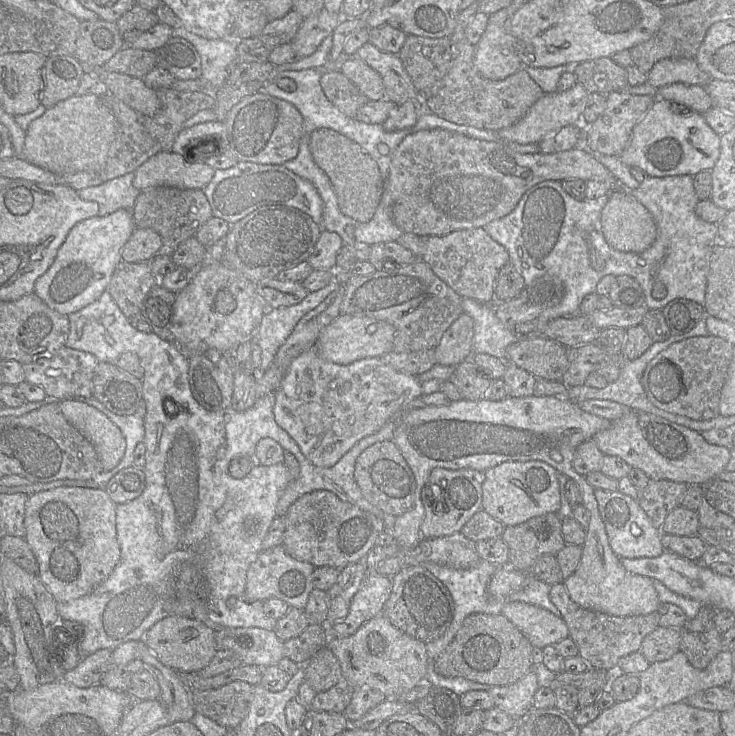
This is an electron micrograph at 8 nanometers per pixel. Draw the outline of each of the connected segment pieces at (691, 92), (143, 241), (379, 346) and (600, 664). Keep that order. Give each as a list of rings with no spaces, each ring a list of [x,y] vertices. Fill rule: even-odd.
[[[670,84],[657,89],[655,97],[670,101],[672,104],[678,103],[689,111],[700,114],[704,114],[713,107],[705,87],[701,85]]]
[[[136,227],[122,248],[122,261],[150,262],[162,246],[160,235],[148,228]]]
[[[340,314],[319,333],[315,347],[323,359],[347,365],[360,359],[382,357],[392,352],[394,334],[394,327],[387,322],[367,316]]]
[[[563,582],[552,584],[549,595],[551,602],[559,610],[561,618],[568,627],[569,637],[578,647],[578,655],[595,669],[617,671],[616,665],[619,659],[639,651],[644,637],[659,627],[656,613],[638,616],[612,616],[584,609],[570,599]]]

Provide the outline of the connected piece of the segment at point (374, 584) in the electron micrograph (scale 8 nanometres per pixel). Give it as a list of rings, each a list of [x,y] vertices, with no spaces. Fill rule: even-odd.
[[[368,572],[353,596],[346,617],[329,626],[332,636],[347,637],[364,623],[383,613],[392,591],[392,579]]]

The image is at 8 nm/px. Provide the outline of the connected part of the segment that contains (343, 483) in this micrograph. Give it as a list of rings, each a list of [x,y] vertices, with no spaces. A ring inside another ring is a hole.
[[[104,291],[100,297],[80,309],[79,311],[73,312],[68,315],[69,319],[69,334],[65,343],[65,347],[88,352],[92,354],[98,362],[107,362],[115,364],[116,360],[121,354],[125,352],[135,353],[140,360],[141,366],[144,370],[144,377],[142,379],[143,387],[143,400],[146,404],[146,416],[144,418],[145,436],[143,442],[146,446],[146,462],[143,468],[146,485],[142,494],[134,499],[133,501],[116,505],[116,530],[118,543],[120,545],[121,556],[120,560],[115,567],[111,575],[100,584],[92,593],[83,596],[81,598],[72,600],[66,603],[58,603],[58,614],[59,618],[65,621],[71,621],[77,623],[81,628],[81,651],[84,654],[92,654],[100,649],[114,649],[120,644],[130,640],[142,640],[146,632],[158,621],[170,615],[170,601],[174,599],[176,594],[175,590],[175,570],[176,568],[188,561],[189,559],[200,559],[203,573],[209,584],[209,596],[208,596],[208,614],[210,621],[216,627],[225,628],[247,628],[247,627],[258,627],[266,630],[274,630],[277,620],[268,616],[264,611],[264,601],[255,601],[248,603],[241,599],[244,594],[246,587],[246,577],[250,565],[258,558],[262,550],[262,542],[268,532],[268,529],[276,517],[283,517],[288,508],[301,496],[306,493],[310,493],[316,490],[328,490],[334,493],[342,501],[346,501],[360,508],[361,510],[371,513],[380,518],[384,523],[384,532],[391,533],[393,535],[393,526],[397,516],[392,516],[383,513],[379,508],[372,505],[362,494],[359,486],[357,485],[354,478],[355,462],[359,455],[371,445],[392,440],[395,429],[395,420],[390,421],[381,427],[378,431],[371,435],[368,435],[359,440],[335,465],[328,468],[317,467],[313,465],[301,452],[301,449],[297,443],[289,436],[289,434],[283,430],[275,421],[273,409],[275,404],[274,393],[265,394],[257,397],[253,406],[244,411],[236,411],[232,407],[228,407],[219,411],[209,411],[203,408],[193,397],[190,385],[189,385],[189,374],[188,374],[188,356],[175,344],[174,342],[167,342],[157,336],[155,333],[144,333],[135,329],[129,322],[129,319],[122,313],[116,302],[113,300],[108,291]],[[263,438],[272,438],[277,441],[285,451],[290,452],[295,456],[300,465],[299,476],[295,479],[292,478],[290,470],[285,466],[284,463],[278,463],[274,465],[262,465],[260,462],[254,466],[251,471],[243,479],[235,479],[229,474],[229,463],[233,458],[236,457],[252,457],[255,454],[257,443]],[[230,597],[236,597],[236,604],[234,608],[227,606],[227,600]]]

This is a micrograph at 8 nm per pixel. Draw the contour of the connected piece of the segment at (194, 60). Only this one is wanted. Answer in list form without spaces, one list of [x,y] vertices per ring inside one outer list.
[[[171,37],[155,50],[155,54],[157,66],[169,71],[177,80],[194,80],[202,76],[199,53],[181,37]]]

